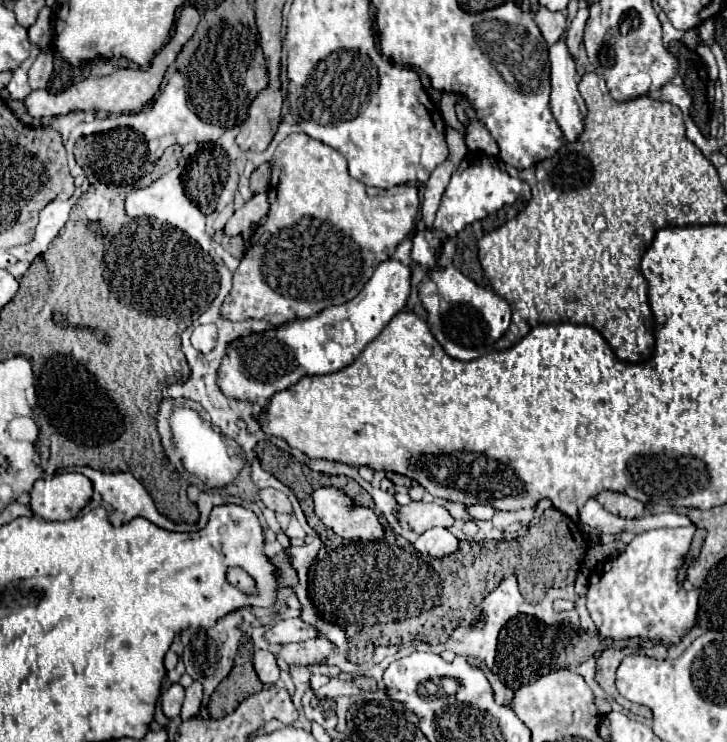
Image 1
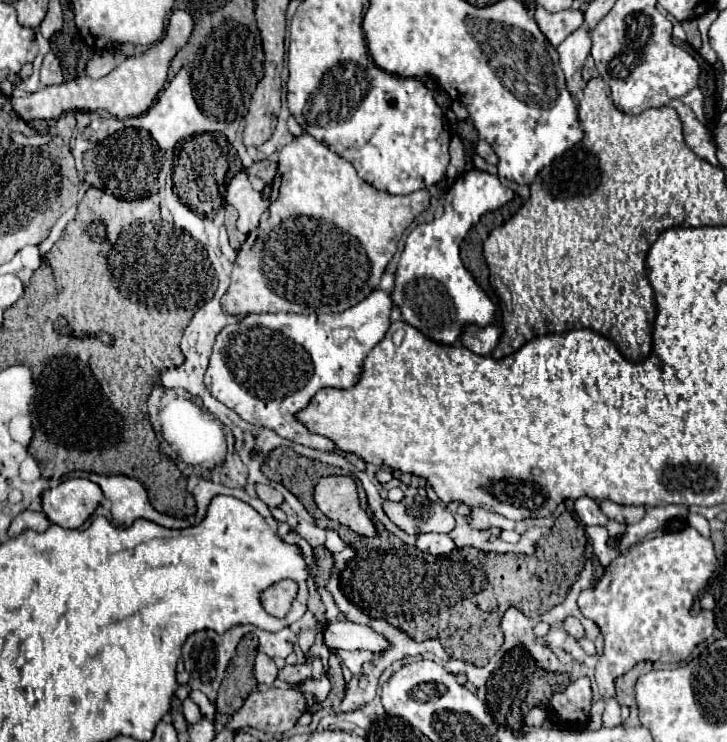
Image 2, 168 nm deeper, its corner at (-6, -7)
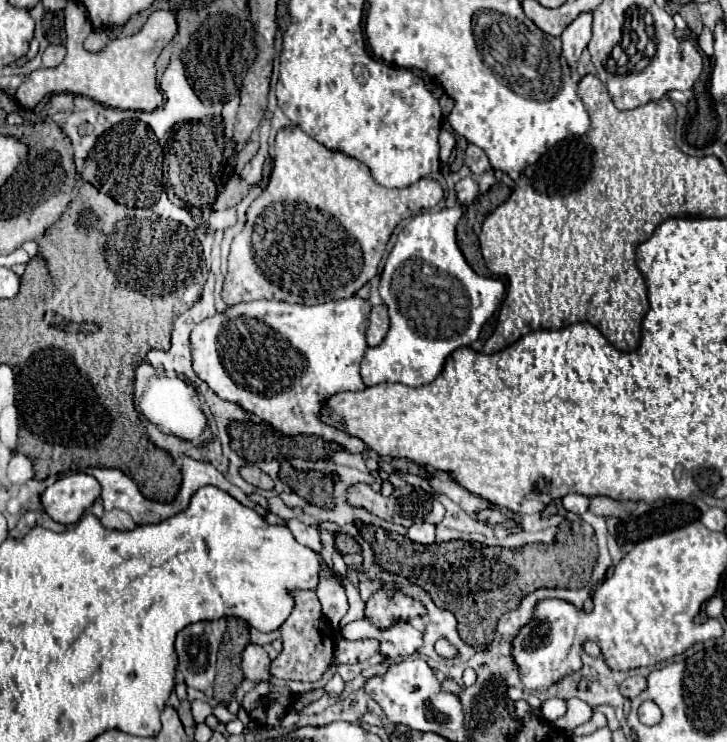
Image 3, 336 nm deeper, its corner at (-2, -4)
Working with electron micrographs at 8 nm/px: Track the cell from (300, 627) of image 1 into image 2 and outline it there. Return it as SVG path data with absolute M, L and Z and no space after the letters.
M351 621L331 623L325 629L325 643L333 651L367 649L375 655L379 655L391 647L391 643L381 633L377 633L373 627L351 623Z

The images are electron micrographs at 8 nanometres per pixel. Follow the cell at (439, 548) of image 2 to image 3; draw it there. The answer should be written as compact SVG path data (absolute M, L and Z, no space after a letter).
M415 524L407 530L407 538L417 544L433 544L435 542L435 526L433 524Z

